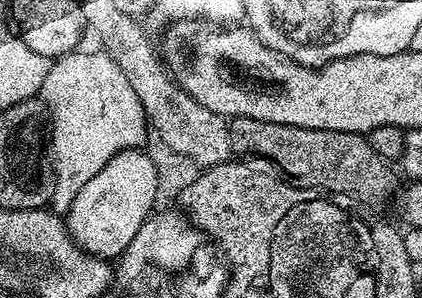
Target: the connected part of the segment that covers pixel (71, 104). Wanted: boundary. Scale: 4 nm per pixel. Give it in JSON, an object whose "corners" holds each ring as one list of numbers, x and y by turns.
{"corners":[[76,51,66,53,65,56,52,60,49,75,45,75,45,83,43,84,43,92,41,94,43,102,47,105,47,109,51,113,51,127,49,136,51,138,51,159,55,163,55,182,53,183,53,195,51,196,50,210,56,215,66,215,73,207,73,199,77,199,77,191,81,191,81,187,85,187,85,183,89,183,89,179,93,179,93,175,97,175,97,171,101,171,109,163,109,159,113,159,121,151,126,149,138,149,144,143,147,133,149,137,149,126,147,116,141,107,141,103,133,87,129,85,121,67,117,65,108,53,96,51,96,53,83,53,84,51]]}

